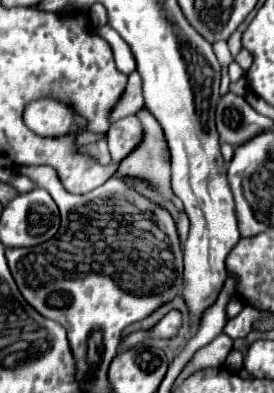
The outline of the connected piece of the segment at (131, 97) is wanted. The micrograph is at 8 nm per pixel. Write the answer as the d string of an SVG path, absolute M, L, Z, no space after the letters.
M133 71L129 75L125 91L121 93L119 101L115 103L115 107L109 113L109 123L115 123L117 119L127 117L127 115L135 115L139 111L139 107L143 107L143 105L145 103L143 103L143 93L141 93L141 77L137 71Z

